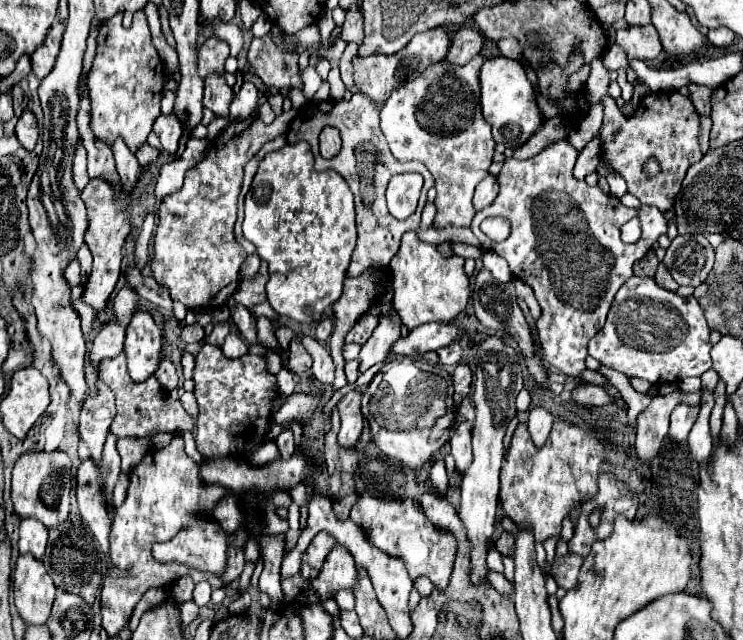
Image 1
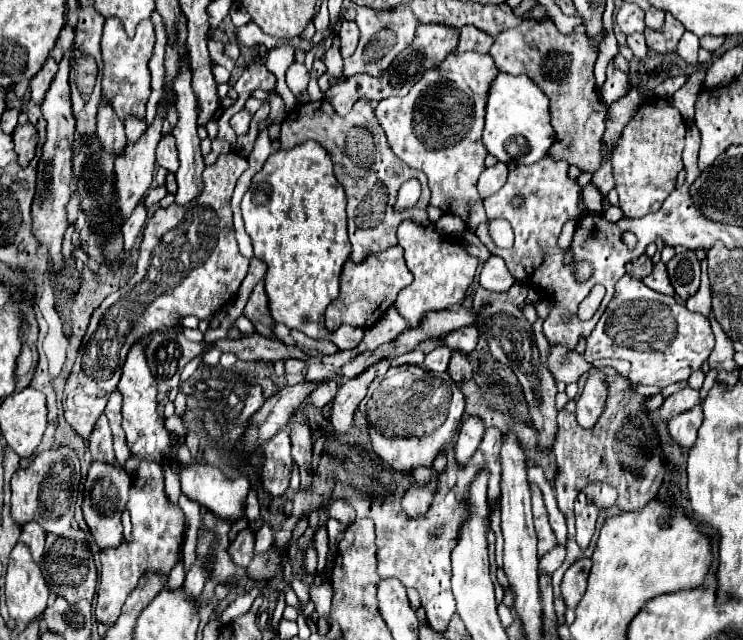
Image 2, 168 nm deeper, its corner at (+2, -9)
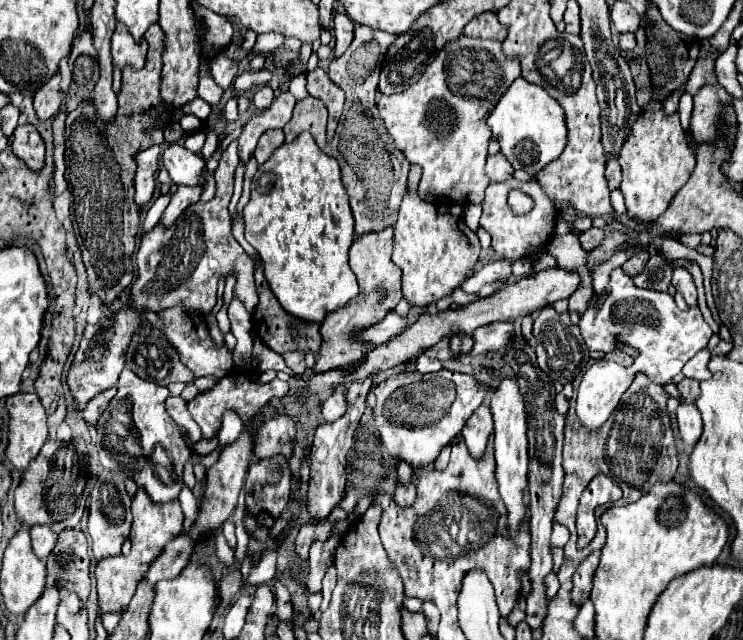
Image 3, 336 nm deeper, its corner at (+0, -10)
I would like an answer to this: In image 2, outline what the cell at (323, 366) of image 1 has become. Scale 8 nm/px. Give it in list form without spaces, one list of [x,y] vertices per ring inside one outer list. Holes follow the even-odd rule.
[[[331,380],[331,382],[325,382],[325,384],[319,384],[317,386],[317,390],[311,394],[311,402],[317,406],[317,408],[323,408],[323,406],[327,406],[329,402],[333,402],[333,398],[335,398],[335,394],[337,394],[337,382],[335,380]]]

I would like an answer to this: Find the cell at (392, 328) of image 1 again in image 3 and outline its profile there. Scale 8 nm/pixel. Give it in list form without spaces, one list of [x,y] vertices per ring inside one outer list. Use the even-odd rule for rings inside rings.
[[[365,379],[361,383],[351,383],[347,389],[347,411],[341,419],[333,421],[333,423],[323,423],[317,427],[315,431],[315,439],[313,439],[313,449],[311,449],[311,481],[309,481],[309,511],[313,517],[325,521],[327,515],[331,513],[333,507],[339,505],[339,501],[345,495],[345,485],[347,485],[347,453],[353,445],[353,435],[355,429],[361,421],[361,415],[365,411],[365,399],[369,389],[373,387],[371,379]]]

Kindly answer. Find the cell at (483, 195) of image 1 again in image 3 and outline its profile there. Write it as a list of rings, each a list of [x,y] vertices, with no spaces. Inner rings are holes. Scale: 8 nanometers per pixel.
[[[497,153],[497,155],[489,155],[487,157],[487,167],[485,167],[485,173],[491,181],[505,181],[509,177],[513,177],[513,167],[509,165],[509,161]]]

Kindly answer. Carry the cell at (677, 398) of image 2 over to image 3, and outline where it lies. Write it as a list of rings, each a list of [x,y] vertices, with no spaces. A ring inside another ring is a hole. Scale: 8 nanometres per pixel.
[[[683,379],[681,383],[677,383],[677,389],[681,393],[681,401],[683,403],[695,403],[697,401],[697,391],[699,391],[699,383],[695,379]]]

